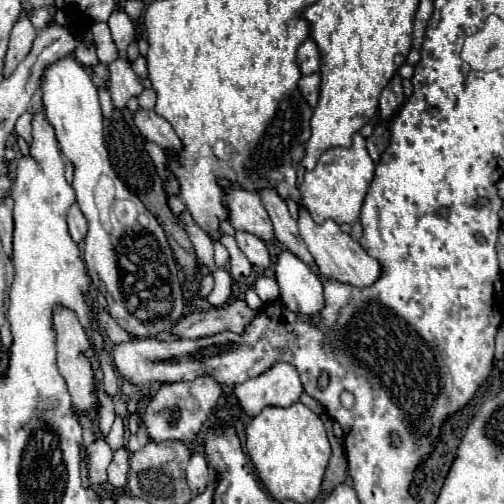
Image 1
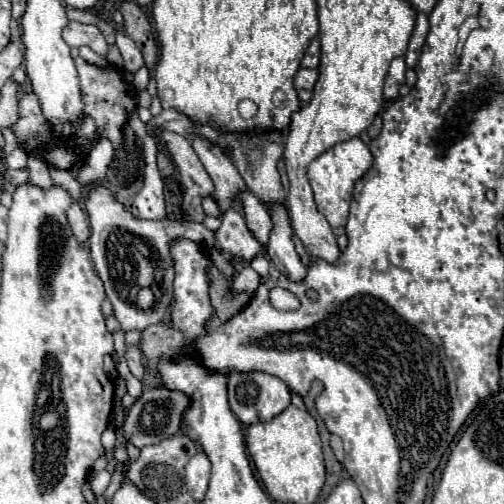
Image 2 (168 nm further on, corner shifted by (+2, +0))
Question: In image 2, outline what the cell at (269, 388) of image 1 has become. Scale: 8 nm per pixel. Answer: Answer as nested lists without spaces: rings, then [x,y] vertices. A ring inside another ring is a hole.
[[[233,372],[229,374],[229,404],[243,424],[271,420],[291,404],[291,390],[271,374]],[[251,382],[257,386],[257,394],[251,394]]]

